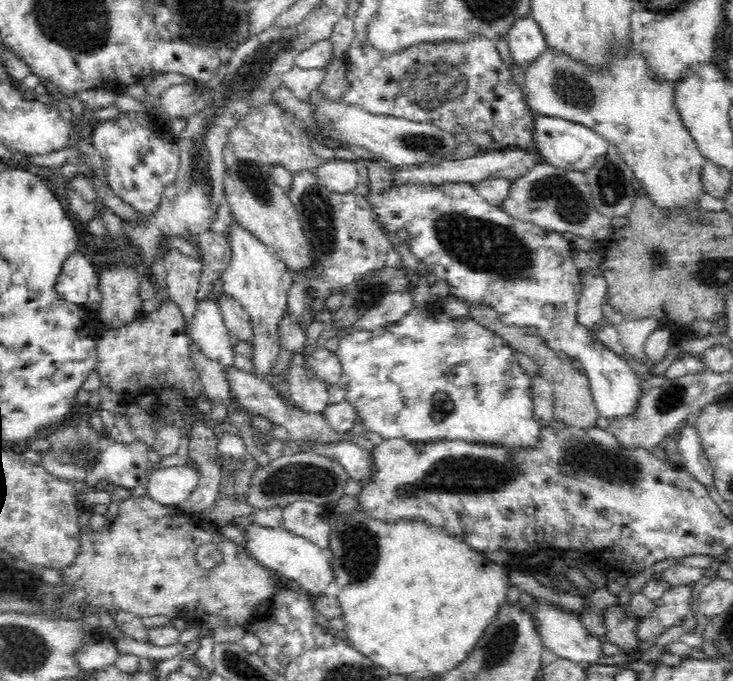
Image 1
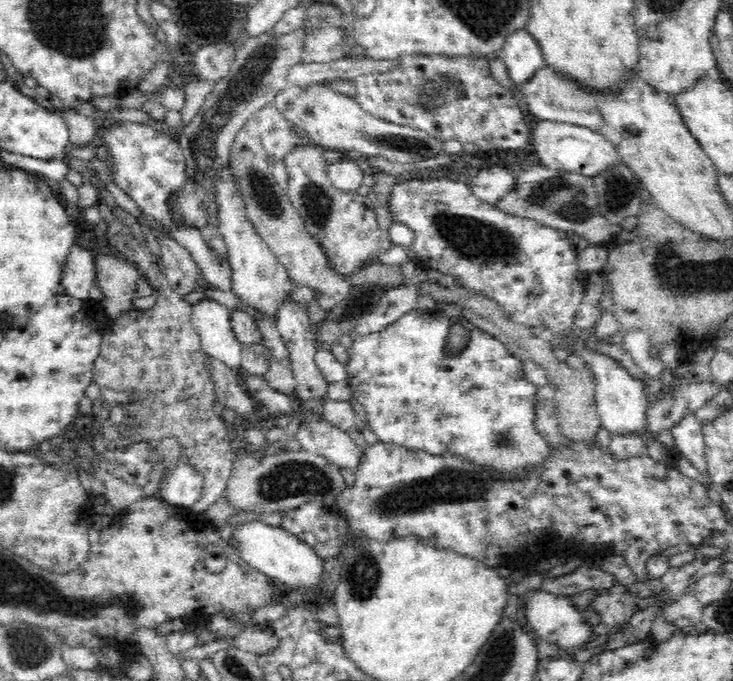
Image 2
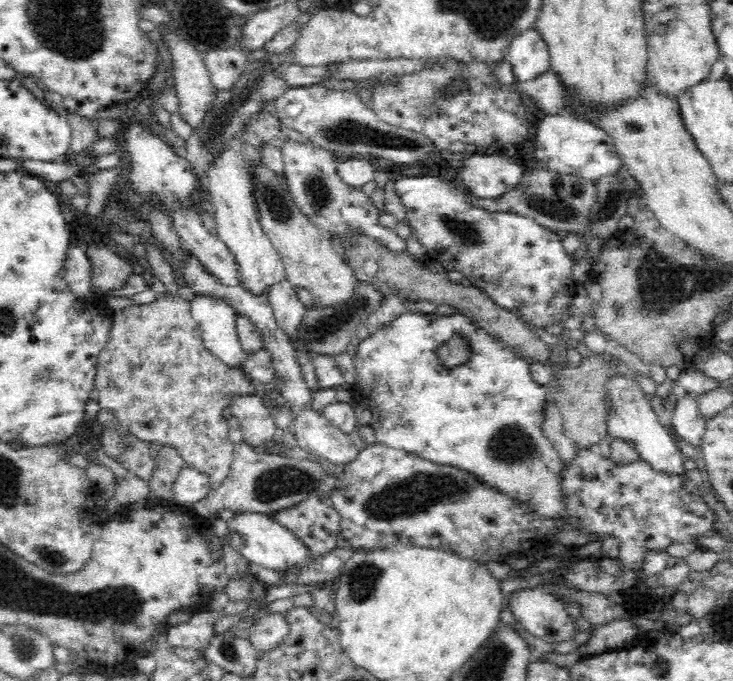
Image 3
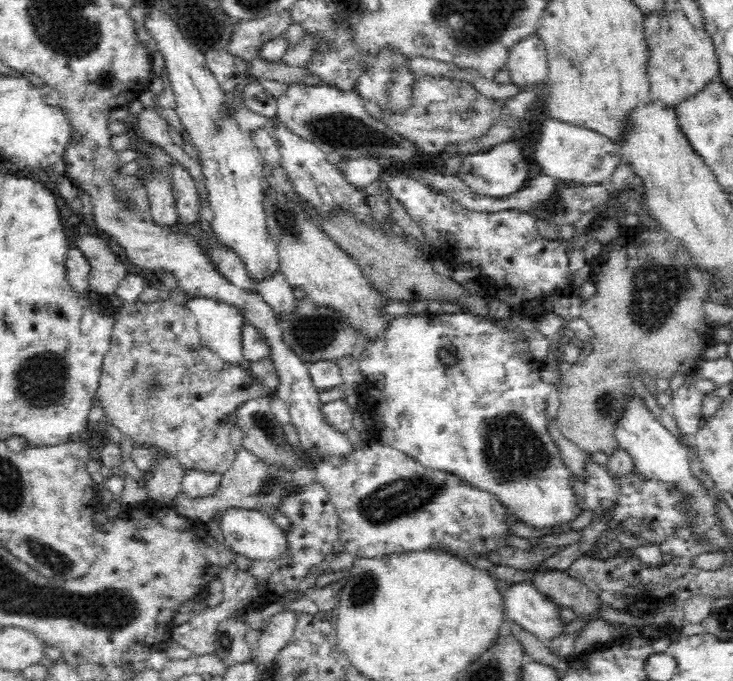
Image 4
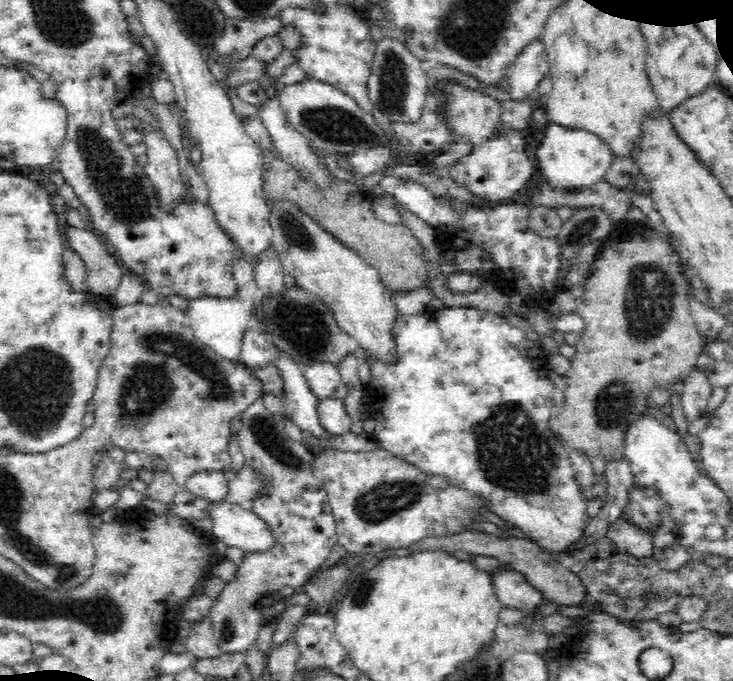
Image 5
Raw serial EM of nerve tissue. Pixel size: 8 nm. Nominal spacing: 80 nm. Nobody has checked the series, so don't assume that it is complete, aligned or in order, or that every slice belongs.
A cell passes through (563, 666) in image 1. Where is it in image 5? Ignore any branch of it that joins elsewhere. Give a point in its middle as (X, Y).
(522, 675)

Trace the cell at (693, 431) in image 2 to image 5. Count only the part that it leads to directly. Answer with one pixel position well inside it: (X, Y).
(697, 390)

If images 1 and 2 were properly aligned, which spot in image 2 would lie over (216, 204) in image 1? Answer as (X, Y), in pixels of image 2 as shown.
(217, 205)

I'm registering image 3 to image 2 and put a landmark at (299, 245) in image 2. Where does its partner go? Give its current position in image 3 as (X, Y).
(299, 239)

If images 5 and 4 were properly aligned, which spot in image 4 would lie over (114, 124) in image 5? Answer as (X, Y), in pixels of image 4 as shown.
(115, 129)

